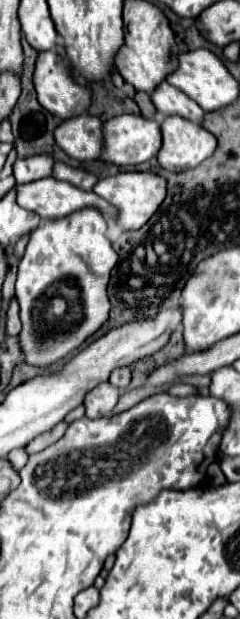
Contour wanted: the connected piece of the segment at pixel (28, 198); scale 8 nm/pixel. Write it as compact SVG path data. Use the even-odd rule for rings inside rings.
M53 177L37 179L25 185L17 185L17 203L23 209L35 211L43 219L69 215L81 207L97 207L105 215L113 215L113 207L97 197L93 191L83 191L71 183L61 183Z

